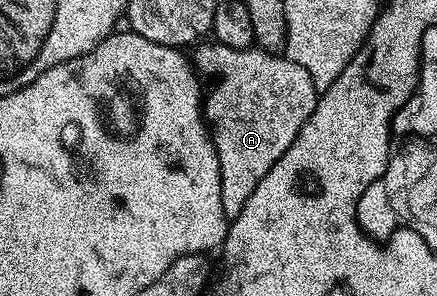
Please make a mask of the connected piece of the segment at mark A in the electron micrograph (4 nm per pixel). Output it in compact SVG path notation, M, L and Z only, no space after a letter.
M215 42L201 43L196 50L190 56L193 65L201 73L216 72L220 79L209 92L207 89L202 115L218 154L222 210L231 218L242 210L246 198L254 194L254 186L270 174L270 166L290 150L294 138L298 138L298 130L314 114L318 90L310 74L284 54L265 52L259 46L231 48Z

